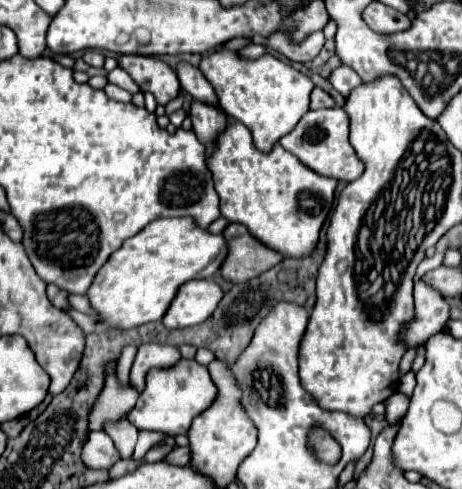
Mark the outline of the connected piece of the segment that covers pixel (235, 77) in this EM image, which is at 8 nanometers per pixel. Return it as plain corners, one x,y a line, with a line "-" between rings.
224,48
202,56
198,68
214,86
222,112
242,122
250,130
256,148
262,152
268,152
272,144
292,132
298,120
308,112
310,92
314,84
308,76
274,58
272,54
264,54
262,58
250,60
242,58
238,52

